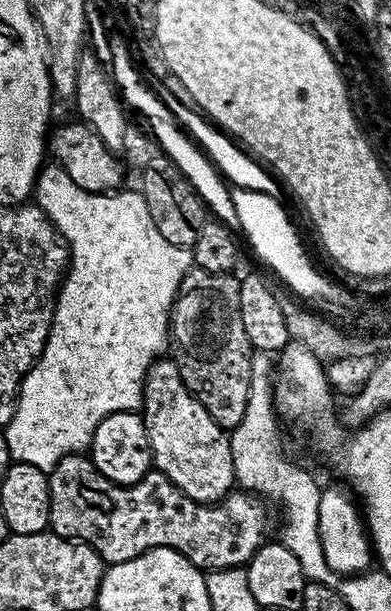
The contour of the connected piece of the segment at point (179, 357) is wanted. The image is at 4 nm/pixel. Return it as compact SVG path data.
M192 267L182 278L176 300L172 303L170 321L170 352L182 382L186 382L190 394L194 394L194 398L206 406L206 414L210 414L210 418L214 418L214 422L225 430L236 428L242 422L252 377L254 349L242 326L242 310L238 306L240 281L241 277L232 272L211 272Z

